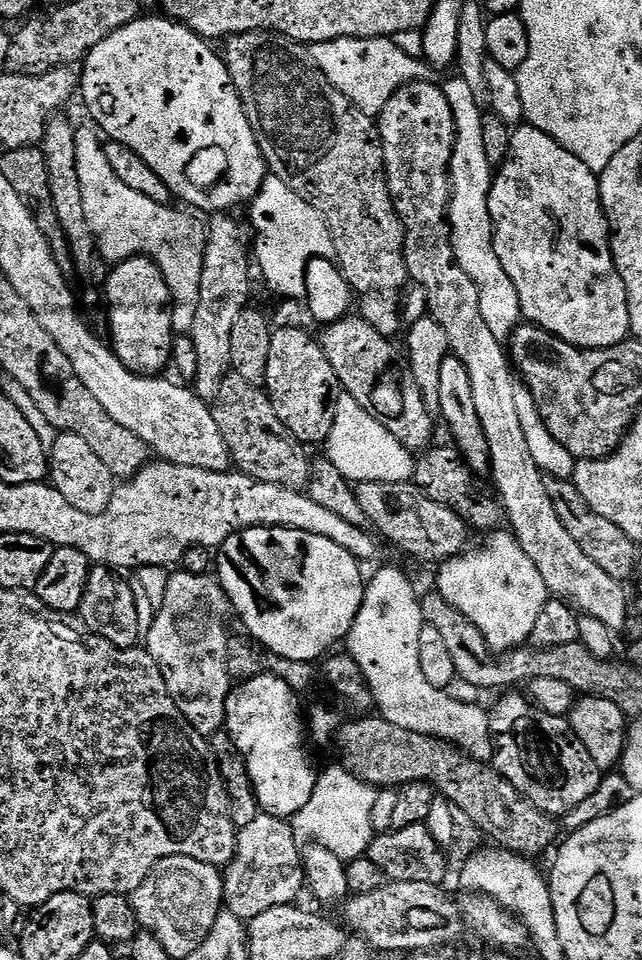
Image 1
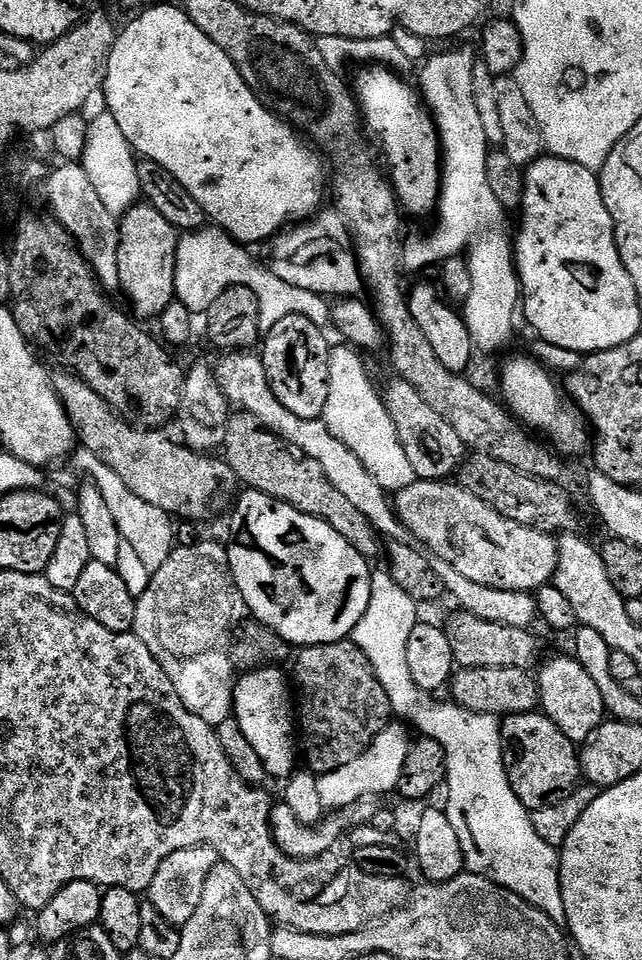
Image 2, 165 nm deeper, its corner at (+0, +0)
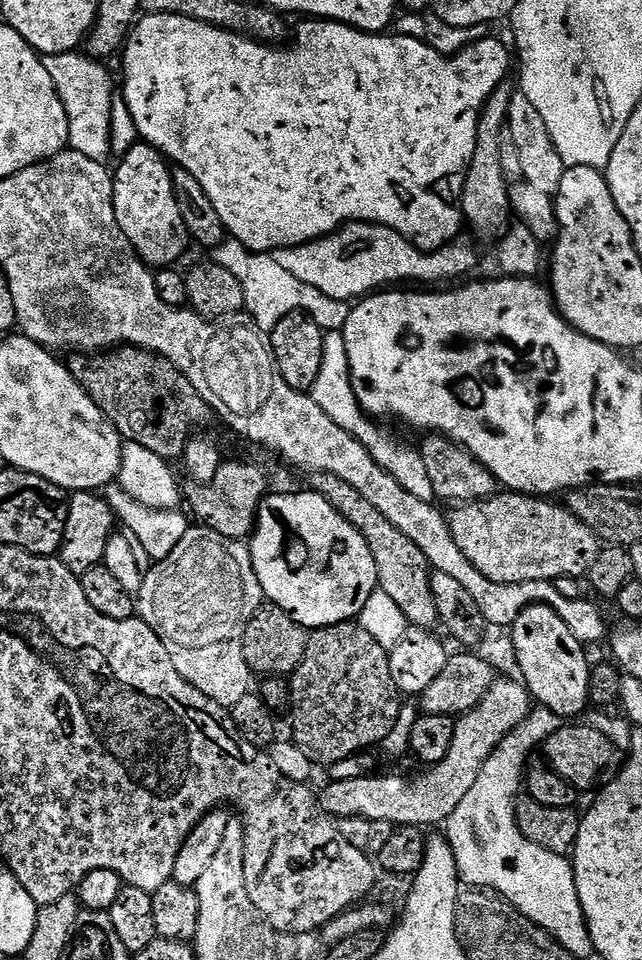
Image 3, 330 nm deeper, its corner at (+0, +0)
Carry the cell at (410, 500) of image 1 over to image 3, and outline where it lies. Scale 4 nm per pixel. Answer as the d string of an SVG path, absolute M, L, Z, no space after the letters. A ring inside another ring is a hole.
M504 490L487 500L459 505L455 509L457 512L448 516L448 529L454 542L458 542L458 550L462 550L462 554L466 554L466 558L470 558L490 582L521 584L543 580L554 582L567 576L587 577L594 558L600 553L601 541L567 507L555 508L552 502L548 498Z

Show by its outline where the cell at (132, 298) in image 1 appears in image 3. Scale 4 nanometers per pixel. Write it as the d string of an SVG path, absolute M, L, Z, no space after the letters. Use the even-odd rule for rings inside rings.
M137 142L127 154L119 157L118 163L120 165L114 168L112 189L114 190L114 214L118 218L118 226L122 226L122 234L126 234L130 246L149 268L161 270L179 265L179 260L183 258L188 244L190 245L190 237L174 191L169 161L157 148Z

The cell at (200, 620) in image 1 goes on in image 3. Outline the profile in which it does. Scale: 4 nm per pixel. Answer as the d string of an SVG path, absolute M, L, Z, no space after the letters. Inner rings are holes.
M203 526L189 527L188 533L170 550L164 560L157 560L144 573L144 581L138 593L138 616L162 638L174 670L182 678L219 704L230 710L234 702L246 698L252 691L254 673L246 662L244 653L244 635L252 615L265 603L264 591L254 574L252 555L248 553L248 544L242 540L231 540L214 530Z

